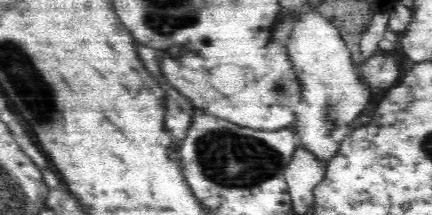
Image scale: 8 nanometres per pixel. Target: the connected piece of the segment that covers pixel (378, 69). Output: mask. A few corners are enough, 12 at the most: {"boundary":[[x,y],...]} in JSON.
{"boundary":[[376,52],[361,66],[370,88],[389,90],[401,70],[390,54]]}

